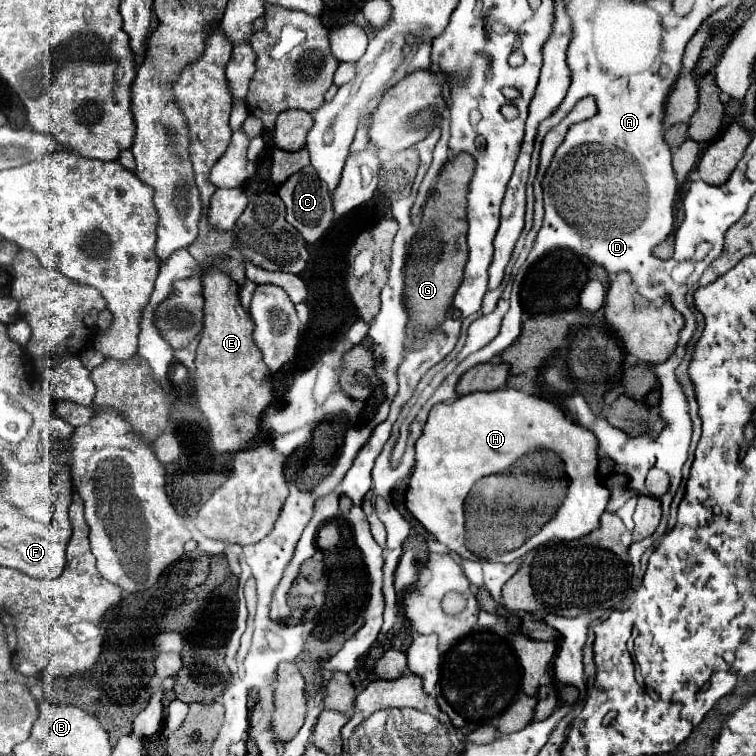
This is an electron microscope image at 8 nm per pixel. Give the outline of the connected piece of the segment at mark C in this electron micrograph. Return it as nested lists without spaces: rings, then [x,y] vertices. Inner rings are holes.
[[[305,166],[303,170],[289,176],[279,188],[279,198],[287,206],[287,222],[291,222],[291,226],[295,226],[303,234],[303,238],[311,244],[317,242],[325,234],[325,230],[331,226],[331,222],[335,220],[333,202],[331,202],[327,184],[317,176],[313,166]]]

